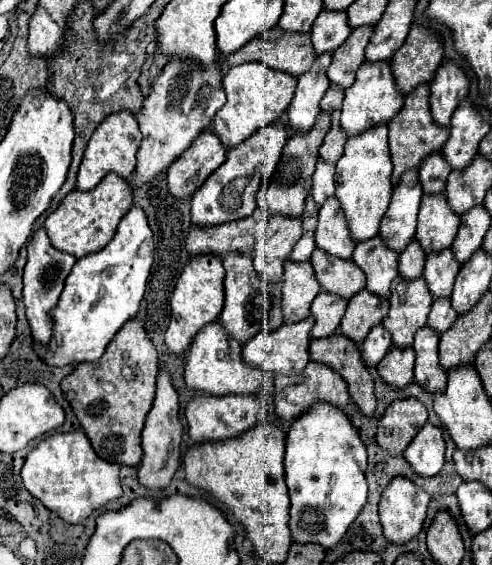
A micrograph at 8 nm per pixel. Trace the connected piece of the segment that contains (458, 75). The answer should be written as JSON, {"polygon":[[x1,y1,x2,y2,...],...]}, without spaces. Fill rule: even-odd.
{"polygon":[[445,62,437,68,431,80,431,114,437,118,439,124,449,126,449,120,455,108,469,92,469,78,467,74,455,64]]}

